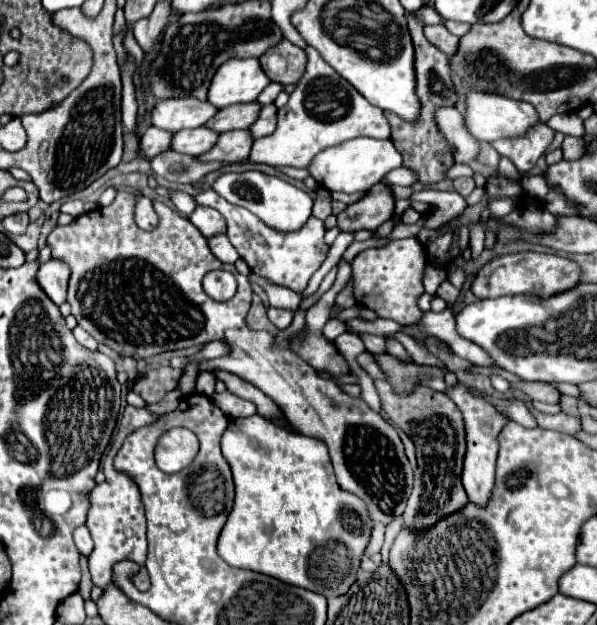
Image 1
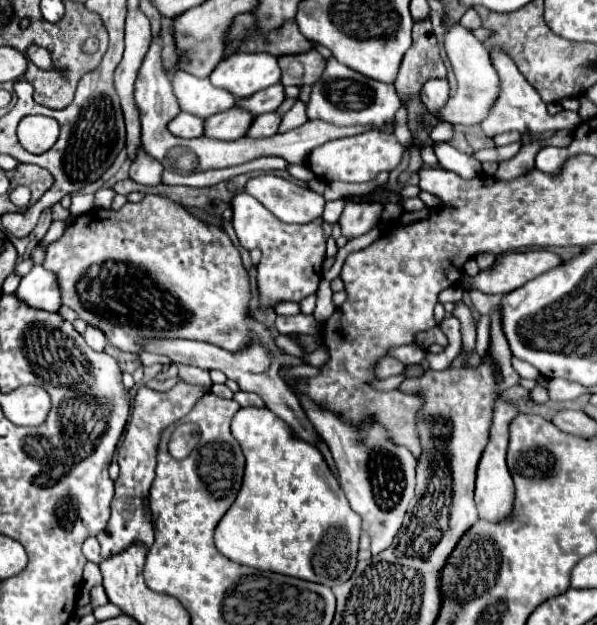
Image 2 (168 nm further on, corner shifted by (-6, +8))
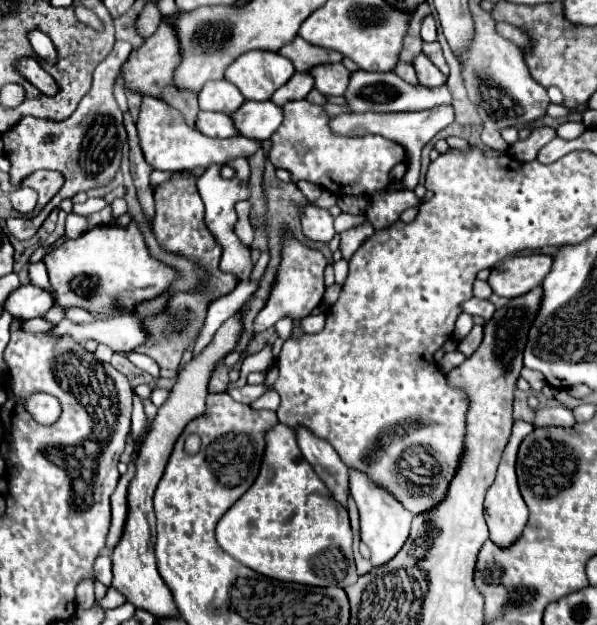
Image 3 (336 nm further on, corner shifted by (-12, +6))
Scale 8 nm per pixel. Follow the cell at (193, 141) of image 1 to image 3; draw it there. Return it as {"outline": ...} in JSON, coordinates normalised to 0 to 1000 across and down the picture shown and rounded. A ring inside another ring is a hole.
{"outline":[[[412,162],[395,181],[389,181],[389,190],[402,216],[442,226],[466,206],[476,190],[476,178],[456,162]]]}

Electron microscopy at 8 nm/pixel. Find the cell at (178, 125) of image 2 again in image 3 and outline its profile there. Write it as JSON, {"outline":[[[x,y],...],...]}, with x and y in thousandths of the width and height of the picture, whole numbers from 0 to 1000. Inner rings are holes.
{"outline":[[[335,178],[332,181],[332,210],[348,219],[389,219],[402,216],[395,210],[395,200],[389,197],[385,184],[375,181],[355,181],[355,178]]]}

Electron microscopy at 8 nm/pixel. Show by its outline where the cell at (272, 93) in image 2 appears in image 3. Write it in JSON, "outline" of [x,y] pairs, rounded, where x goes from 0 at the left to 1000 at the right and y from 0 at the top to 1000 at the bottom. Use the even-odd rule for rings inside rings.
{"outline":[[[496,117],[489,126],[456,152],[456,162],[466,168],[496,162],[496,158],[513,158],[513,152],[526,142],[526,126],[519,117]]]}

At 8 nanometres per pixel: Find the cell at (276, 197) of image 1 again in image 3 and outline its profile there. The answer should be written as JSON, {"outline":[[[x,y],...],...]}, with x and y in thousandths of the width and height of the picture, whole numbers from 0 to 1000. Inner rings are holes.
{"outline":[[[513,328],[506,334],[506,373],[519,386],[533,389],[553,389],[556,379],[563,376],[559,360],[556,360],[556,344],[546,334],[533,334],[526,328]]]}

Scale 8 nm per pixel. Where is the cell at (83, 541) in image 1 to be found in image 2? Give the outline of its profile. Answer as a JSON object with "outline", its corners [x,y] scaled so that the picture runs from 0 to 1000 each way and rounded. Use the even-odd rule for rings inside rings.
{"outline":[[[147,859],[147,862],[141,866],[137,882],[141,882],[141,888],[144,888],[147,898],[157,898],[157,901],[168,901],[168,898],[171,898],[171,891],[168,891],[168,872],[164,872],[161,859]]]}

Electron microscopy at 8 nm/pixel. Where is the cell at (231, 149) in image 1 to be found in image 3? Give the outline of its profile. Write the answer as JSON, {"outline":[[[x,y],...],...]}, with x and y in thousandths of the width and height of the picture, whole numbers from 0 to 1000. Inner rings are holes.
{"outline":[[[489,162],[476,168],[476,194],[466,210],[452,219],[456,226],[456,261],[459,267],[479,270],[486,277],[486,290],[519,290],[546,306],[566,312],[593,312],[610,315],[616,322],[611,346],[626,366],[647,366],[670,350],[678,336],[702,325],[692,306],[657,306],[653,302],[653,270],[663,261],[680,254],[680,242],[673,232],[637,219],[637,216],[606,216],[606,219],[580,219],[563,216],[553,206],[553,187],[539,168],[526,168],[519,162]]]}

